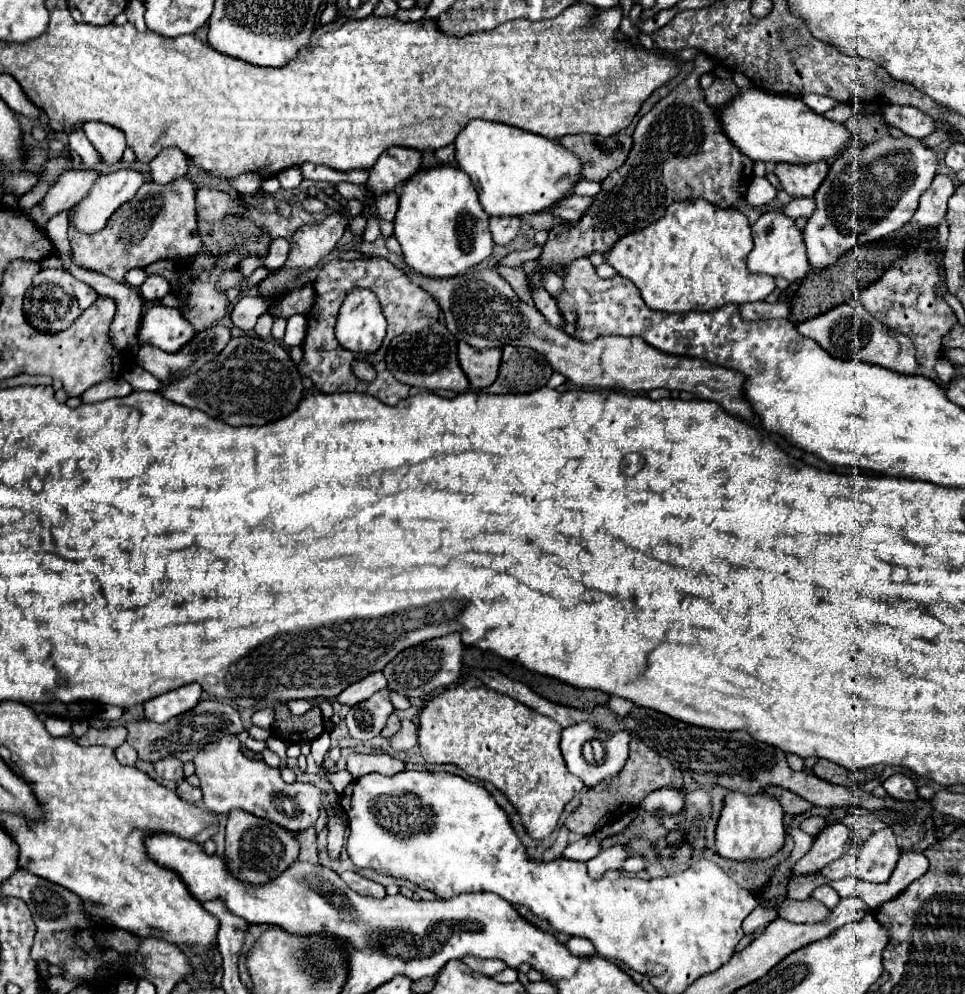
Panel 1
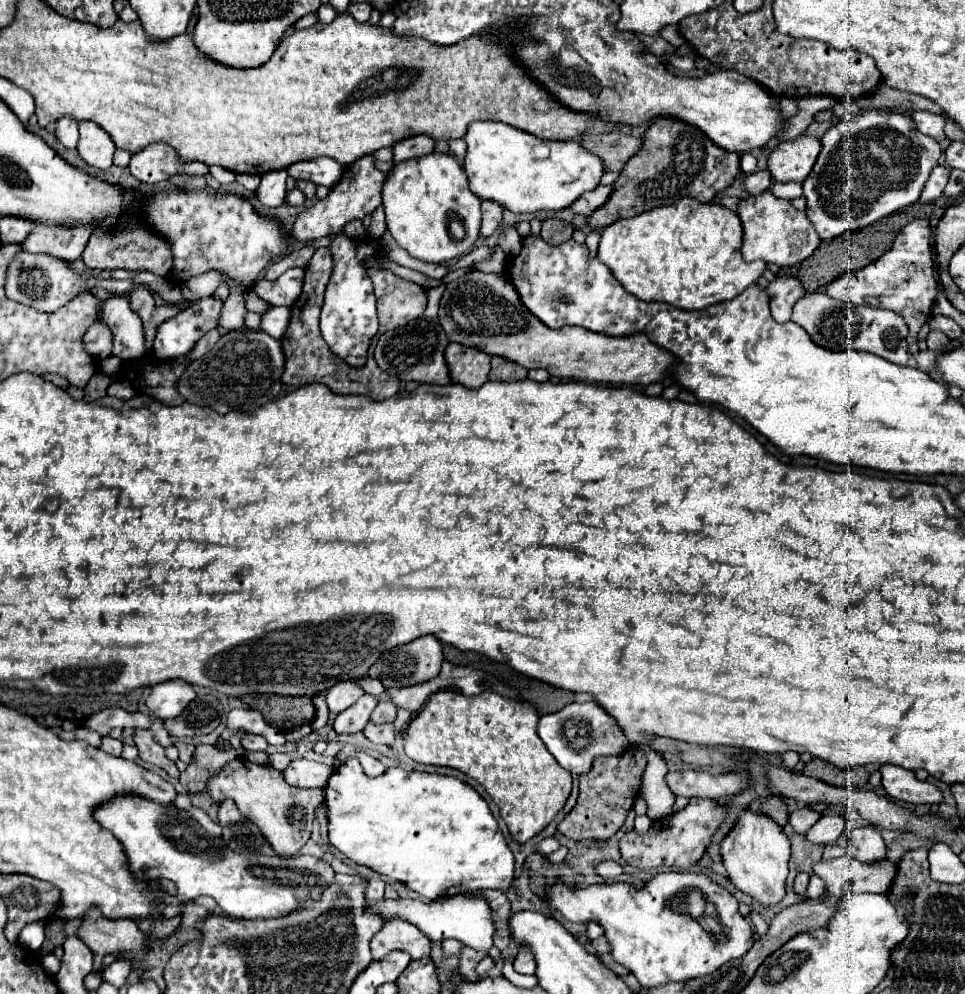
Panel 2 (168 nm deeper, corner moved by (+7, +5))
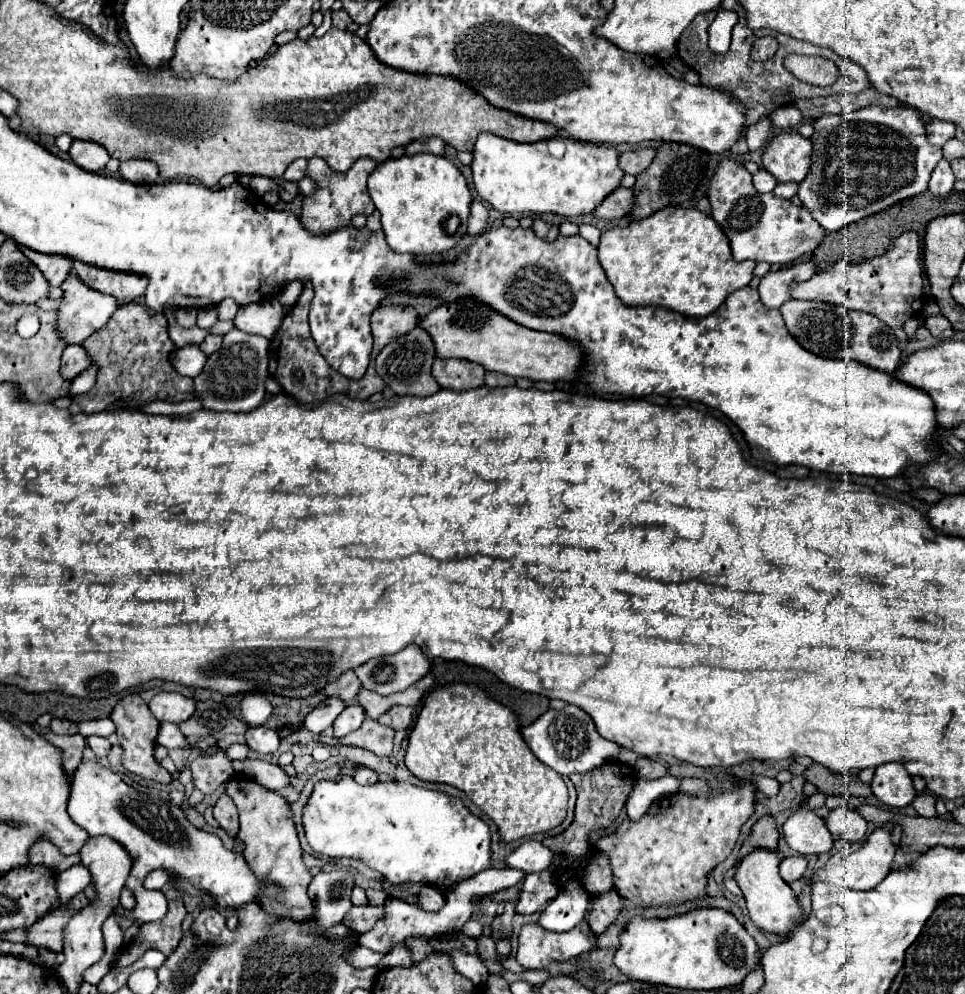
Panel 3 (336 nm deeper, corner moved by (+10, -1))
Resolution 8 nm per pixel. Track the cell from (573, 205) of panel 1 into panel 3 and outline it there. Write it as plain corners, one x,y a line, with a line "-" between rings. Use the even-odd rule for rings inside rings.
616,188
610,196
606,196
606,200
602,200
602,204
598,204
598,210
594,210
592,214
596,218
606,218
606,220
622,218
630,210
630,204
632,204
632,190

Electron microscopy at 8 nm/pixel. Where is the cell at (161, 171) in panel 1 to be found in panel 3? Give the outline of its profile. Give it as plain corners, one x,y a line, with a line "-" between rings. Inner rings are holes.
152,160
120,162
120,174
132,184
154,184
158,180
158,166

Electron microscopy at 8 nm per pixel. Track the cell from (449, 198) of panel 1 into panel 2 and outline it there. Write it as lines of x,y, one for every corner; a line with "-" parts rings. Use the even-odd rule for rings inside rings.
433,152
395,164
385,178
381,196
387,230
413,258
433,264
449,262
467,254
479,238
481,198
469,190
465,170
451,154

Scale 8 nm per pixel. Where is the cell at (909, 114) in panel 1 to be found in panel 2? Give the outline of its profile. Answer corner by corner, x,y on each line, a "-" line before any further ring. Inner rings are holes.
913,112
913,120
917,124
917,130
921,130
925,136
935,138
941,142
945,138
945,116
933,114
933,112

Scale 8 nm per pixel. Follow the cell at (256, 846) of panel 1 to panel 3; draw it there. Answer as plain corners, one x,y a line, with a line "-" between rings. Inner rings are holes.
222,794
218,798
218,802
214,806
214,818
230,834
230,838
236,838
238,828
240,828
240,824
238,824
238,812
236,812
234,802
226,794

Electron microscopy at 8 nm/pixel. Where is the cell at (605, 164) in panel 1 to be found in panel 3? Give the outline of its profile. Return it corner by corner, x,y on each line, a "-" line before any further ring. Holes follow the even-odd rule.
638,148
638,150
630,150
630,152
620,154
618,164
620,164
620,168
622,168
626,174
638,176
642,170
646,170
646,168
650,166
654,154
656,154
654,148

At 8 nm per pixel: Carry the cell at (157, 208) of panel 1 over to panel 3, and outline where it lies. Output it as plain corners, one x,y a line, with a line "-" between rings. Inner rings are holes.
76,260
74,262
74,272
80,276
80,280
104,294
112,294
118,304
126,304
132,302
136,298
140,298
146,290
146,276
134,276
132,272
108,272
106,268
98,268
98,266
90,266
86,262

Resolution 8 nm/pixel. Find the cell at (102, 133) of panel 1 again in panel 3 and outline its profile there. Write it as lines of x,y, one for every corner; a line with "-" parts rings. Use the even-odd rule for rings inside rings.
74,140
68,154
76,166
88,172
96,172
96,174
102,172
110,160
110,154
106,152
106,148
90,140

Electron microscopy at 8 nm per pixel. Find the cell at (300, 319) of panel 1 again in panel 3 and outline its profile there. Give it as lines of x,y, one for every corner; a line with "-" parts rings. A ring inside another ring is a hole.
268,298
262,302
240,306
234,322
236,328
242,332
272,338
274,332
278,332
282,318
284,318
284,310
278,298

